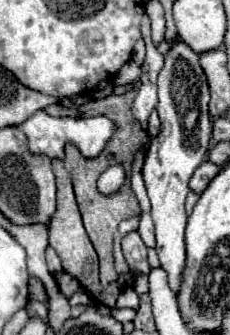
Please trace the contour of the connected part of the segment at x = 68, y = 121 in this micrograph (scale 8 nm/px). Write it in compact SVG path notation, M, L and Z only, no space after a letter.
M36 111L32 117L28 117L22 125L18 125L22 133L28 135L28 149L32 153L42 153L48 155L50 159L64 159L64 147L68 143L73 143L79 148L83 157L98 157L102 149L108 145L112 139L116 125L112 119L98 115L98 117L82 117L82 119L72 119L72 117L50 117L46 111Z

